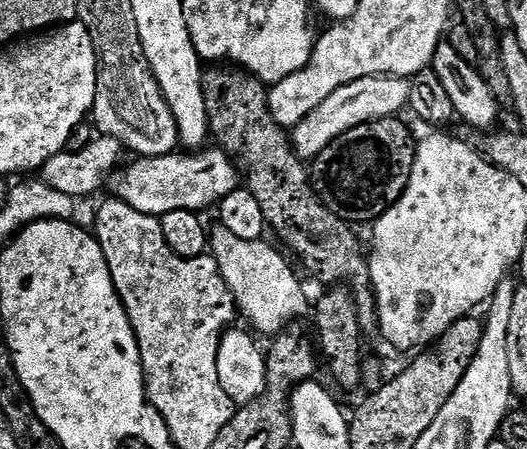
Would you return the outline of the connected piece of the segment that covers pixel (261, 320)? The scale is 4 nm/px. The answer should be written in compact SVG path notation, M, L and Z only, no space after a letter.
M221 227L211 228L208 233L209 252L216 259L230 294L234 297L237 312L241 316L243 313L259 334L277 335L287 325L295 324L302 319L298 317L305 315L306 293L302 290L301 279L286 262L287 254L281 248L273 249L268 242L266 239L238 239L236 235L232 235L232 231Z

